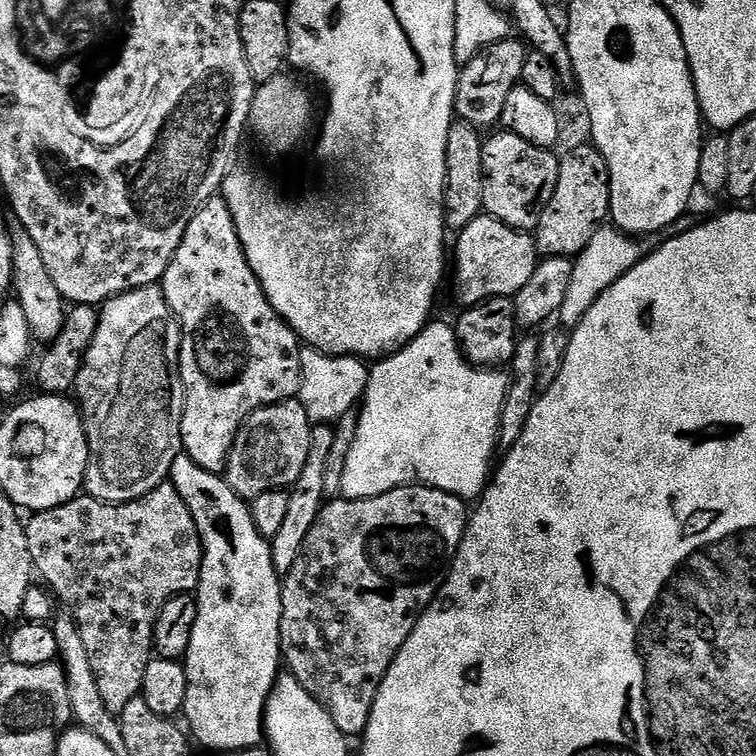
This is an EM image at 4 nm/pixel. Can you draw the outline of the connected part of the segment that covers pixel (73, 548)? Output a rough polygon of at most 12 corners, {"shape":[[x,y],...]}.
{"shape":[[170,482],[26,524],[106,710],[142,693],[158,614],[200,585]]}

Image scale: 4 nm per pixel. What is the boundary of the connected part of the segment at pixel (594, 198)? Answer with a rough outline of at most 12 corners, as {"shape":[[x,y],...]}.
{"shape":[[585,142],[560,156],[534,229],[541,257],[576,258],[610,213],[606,158]]}

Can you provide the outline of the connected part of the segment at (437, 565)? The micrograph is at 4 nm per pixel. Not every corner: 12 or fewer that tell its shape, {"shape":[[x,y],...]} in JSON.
{"shape":[[332,498],[282,580],[280,654],[363,737],[470,508]]}

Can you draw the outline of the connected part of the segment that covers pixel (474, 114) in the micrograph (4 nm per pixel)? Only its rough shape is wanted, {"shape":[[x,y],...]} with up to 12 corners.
{"shape":[[499,40],[460,68],[456,116],[500,124],[520,84],[525,41]]}

